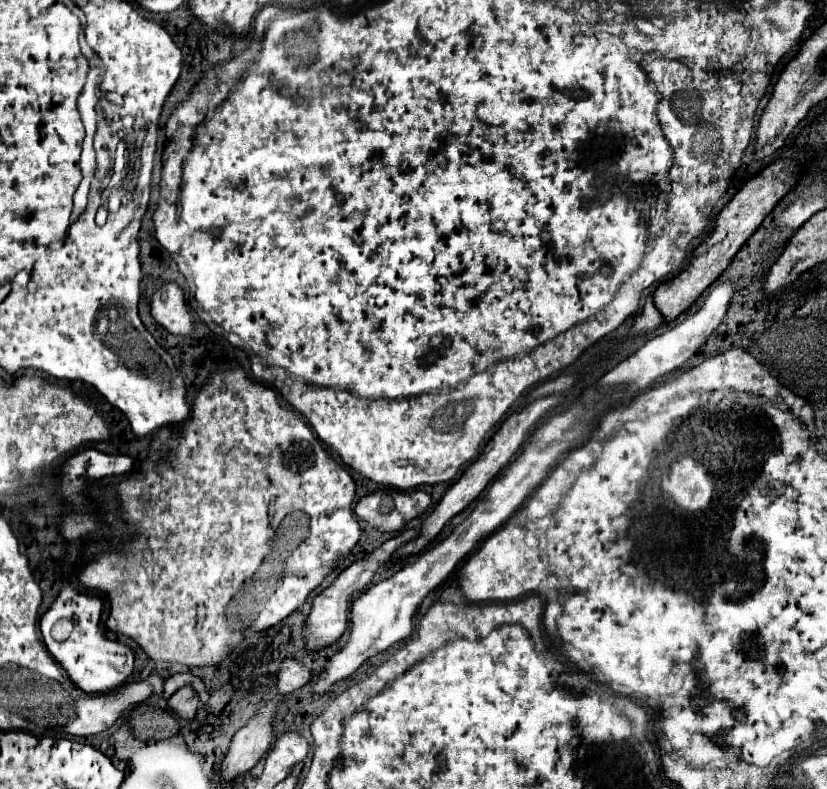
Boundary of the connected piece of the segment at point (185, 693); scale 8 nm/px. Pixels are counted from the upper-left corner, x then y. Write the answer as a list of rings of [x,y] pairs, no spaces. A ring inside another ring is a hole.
[[[181,687],[169,697],[167,705],[181,719],[193,719],[197,715],[197,709],[199,709],[199,699],[191,687]]]

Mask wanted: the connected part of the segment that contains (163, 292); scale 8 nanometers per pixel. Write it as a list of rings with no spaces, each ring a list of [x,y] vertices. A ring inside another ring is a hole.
[[[177,283],[161,285],[149,299],[153,319],[169,333],[187,335],[193,329],[193,319],[185,305],[183,289]]]

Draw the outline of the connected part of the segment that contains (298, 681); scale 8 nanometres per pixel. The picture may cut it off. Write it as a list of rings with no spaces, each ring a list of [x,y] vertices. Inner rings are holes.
[[[287,659],[281,663],[279,673],[277,673],[277,685],[275,691],[279,695],[287,695],[293,693],[295,689],[303,687],[307,681],[311,679],[311,671],[307,667],[303,667],[299,661],[295,659]]]

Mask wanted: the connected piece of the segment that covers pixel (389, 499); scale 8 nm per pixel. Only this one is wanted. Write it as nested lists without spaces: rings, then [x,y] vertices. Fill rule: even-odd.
[[[383,489],[361,497],[355,505],[355,515],[377,531],[393,533],[423,515],[429,505],[431,497],[425,491]]]

